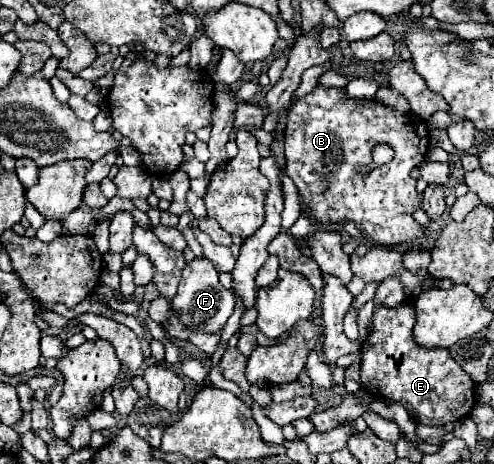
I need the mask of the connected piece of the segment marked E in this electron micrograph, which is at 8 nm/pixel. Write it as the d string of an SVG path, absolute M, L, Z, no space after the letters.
M403 301L397 307L375 307L373 329L361 345L361 385L371 395L401 403L417 413L423 425L455 423L475 405L475 383L453 361L447 349L425 349L413 341L415 307Z

